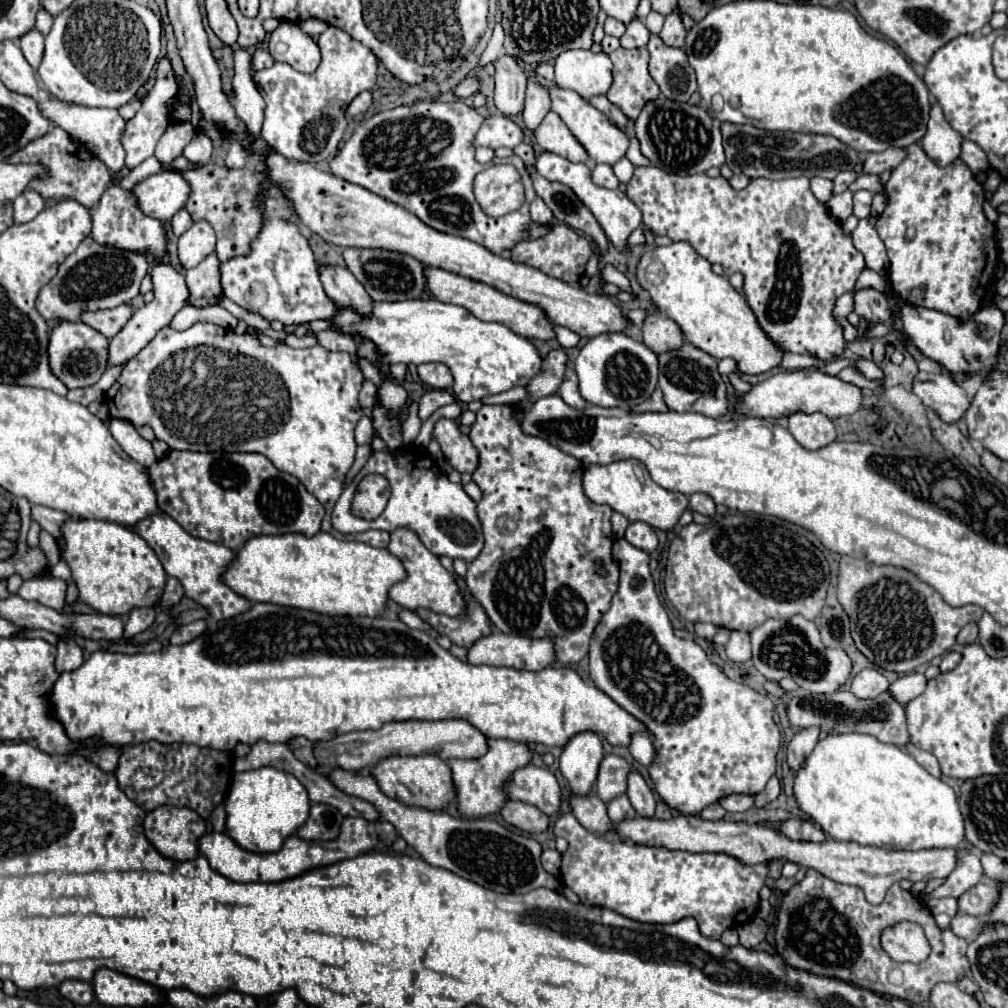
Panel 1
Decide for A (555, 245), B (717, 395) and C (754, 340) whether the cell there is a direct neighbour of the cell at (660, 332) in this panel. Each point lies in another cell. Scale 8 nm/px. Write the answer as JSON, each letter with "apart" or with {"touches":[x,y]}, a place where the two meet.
{"A":"apart","B":{"touches":[671,349]},"C":{"touches":[674,321]}}

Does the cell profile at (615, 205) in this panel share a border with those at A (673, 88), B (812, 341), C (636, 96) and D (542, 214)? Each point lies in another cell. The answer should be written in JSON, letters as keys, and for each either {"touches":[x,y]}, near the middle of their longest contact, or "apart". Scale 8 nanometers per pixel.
{"A":"apart","B":{"touches":[634,205]},"C":"apart","D":"apart"}

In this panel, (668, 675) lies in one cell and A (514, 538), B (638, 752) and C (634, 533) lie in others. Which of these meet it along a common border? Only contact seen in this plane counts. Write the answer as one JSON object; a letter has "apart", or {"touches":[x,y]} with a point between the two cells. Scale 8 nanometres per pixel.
{"A":{"touches":[610,604]},"B":{"touches":[655,748]},"C":{"touches":[635,545]}}

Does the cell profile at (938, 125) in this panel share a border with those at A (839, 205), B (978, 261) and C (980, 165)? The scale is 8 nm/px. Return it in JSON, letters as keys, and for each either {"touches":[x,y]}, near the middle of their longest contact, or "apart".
{"A":"apart","B":{"touches":[934,161]},"C":{"touches":[960,148]}}

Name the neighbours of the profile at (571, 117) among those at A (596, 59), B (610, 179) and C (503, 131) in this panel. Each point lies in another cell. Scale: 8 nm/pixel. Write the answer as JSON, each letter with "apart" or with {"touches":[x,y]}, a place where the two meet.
{"A":{"touches":[574,91]},"B":{"touches":[603,163]},"C":"apart"}

